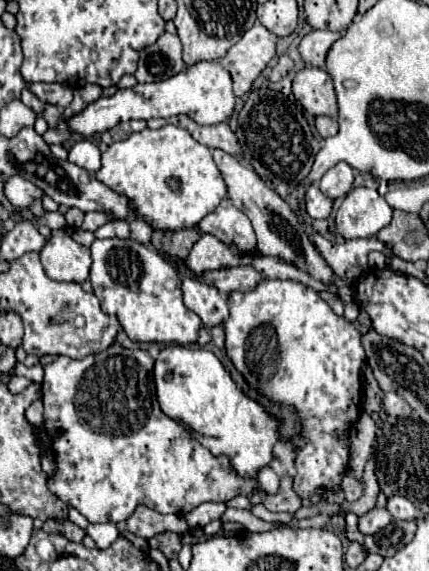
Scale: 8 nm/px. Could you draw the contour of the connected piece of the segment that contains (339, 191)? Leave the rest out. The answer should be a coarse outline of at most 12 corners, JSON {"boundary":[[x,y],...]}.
{"boundary":[[337,163],[319,183],[329,199],[345,197],[353,187],[353,169]]}

